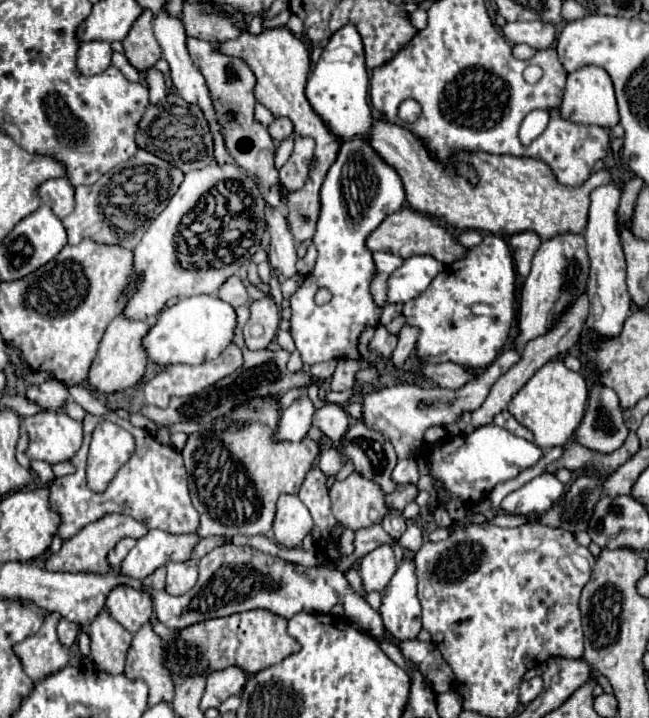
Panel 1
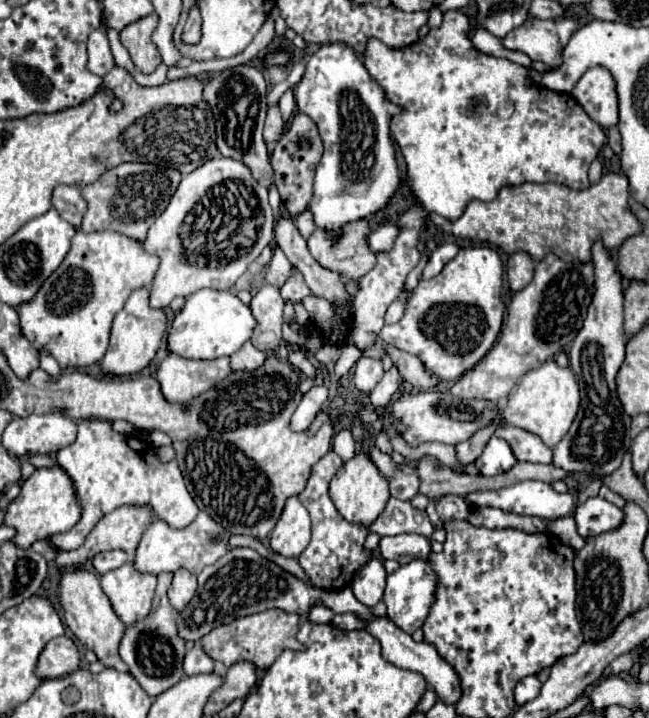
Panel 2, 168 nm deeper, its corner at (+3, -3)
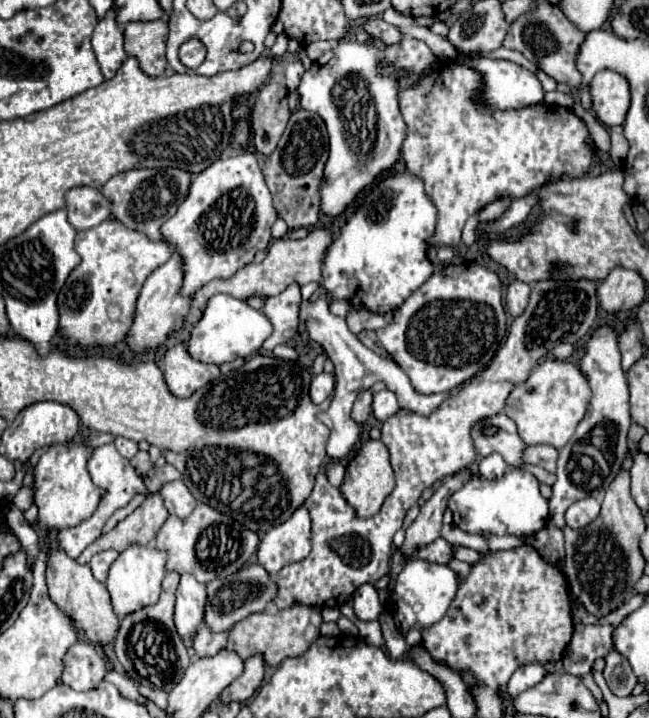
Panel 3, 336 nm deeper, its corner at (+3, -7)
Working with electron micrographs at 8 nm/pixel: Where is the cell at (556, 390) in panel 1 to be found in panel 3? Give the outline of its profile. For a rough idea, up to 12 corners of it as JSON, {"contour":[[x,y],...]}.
{"contour":[[545,359],[505,415],[527,445],[559,449],[583,419],[587,379]]}

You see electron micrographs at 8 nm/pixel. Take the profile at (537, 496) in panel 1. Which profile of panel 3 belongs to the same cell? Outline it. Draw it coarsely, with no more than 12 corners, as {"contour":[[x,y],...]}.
{"contour":[[509,469],[451,495],[473,535],[533,535],[547,523],[537,477]]}

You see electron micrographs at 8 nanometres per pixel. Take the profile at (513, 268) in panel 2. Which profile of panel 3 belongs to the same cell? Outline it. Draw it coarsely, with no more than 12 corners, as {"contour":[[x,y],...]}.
{"contour":[[523,281],[509,285],[507,313],[517,317],[529,301],[531,289]]}

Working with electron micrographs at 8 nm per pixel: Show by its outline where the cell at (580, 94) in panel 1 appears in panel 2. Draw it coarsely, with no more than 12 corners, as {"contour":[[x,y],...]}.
{"contour":[[591,67],[573,97],[601,127],[617,115],[615,79],[605,67]]}

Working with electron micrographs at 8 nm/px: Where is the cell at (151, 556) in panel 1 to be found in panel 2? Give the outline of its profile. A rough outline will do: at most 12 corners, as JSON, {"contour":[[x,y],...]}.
{"contour":[[199,513],[171,529],[155,519],[135,567],[199,575],[229,551],[229,533]]}

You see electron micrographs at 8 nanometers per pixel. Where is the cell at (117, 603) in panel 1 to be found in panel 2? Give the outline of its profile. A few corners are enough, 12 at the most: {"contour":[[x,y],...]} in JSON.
{"contour":[[133,563],[101,575],[125,625],[151,611],[157,575]]}

